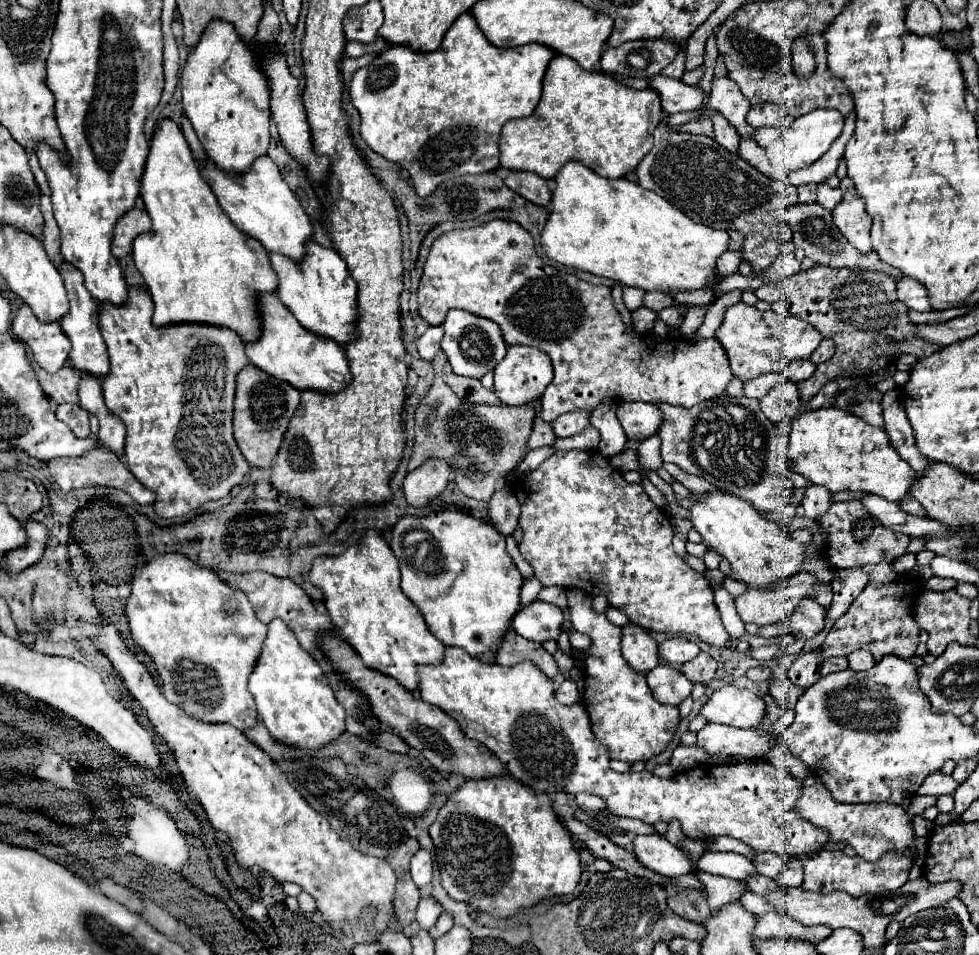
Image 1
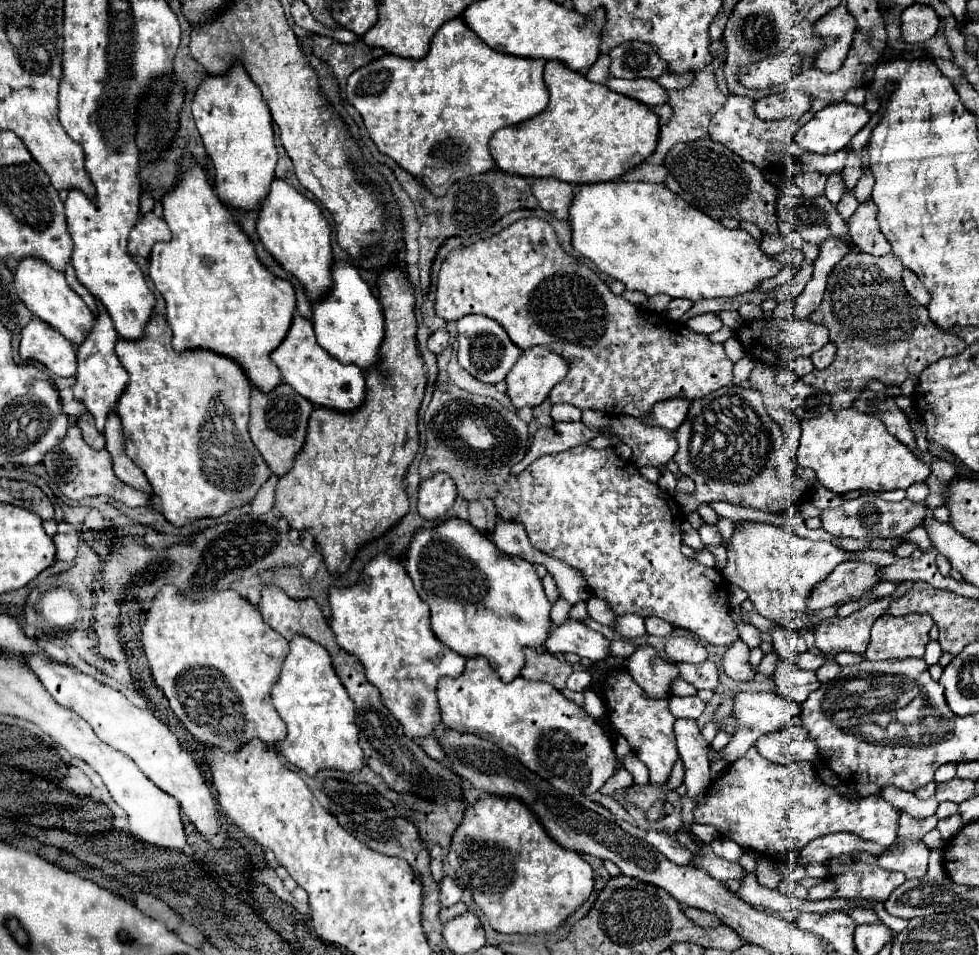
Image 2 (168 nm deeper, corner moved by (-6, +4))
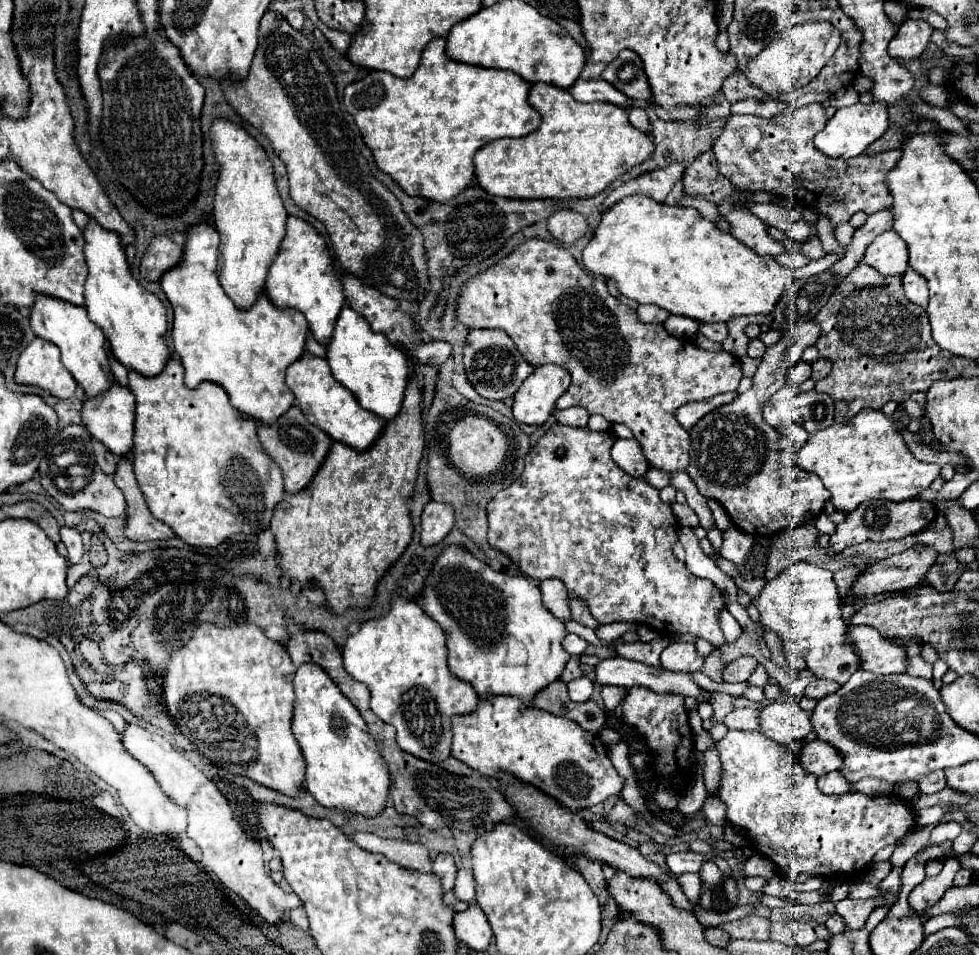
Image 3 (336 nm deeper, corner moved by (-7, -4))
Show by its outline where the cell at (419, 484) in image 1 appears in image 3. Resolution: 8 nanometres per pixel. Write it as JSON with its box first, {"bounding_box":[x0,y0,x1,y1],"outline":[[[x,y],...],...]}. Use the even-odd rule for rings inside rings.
{"bounding_box":[422,501,454,547],"outline":[[[430,501],[422,513],[422,545],[432,547],[444,541],[444,537],[454,529],[454,511],[446,503]]]}

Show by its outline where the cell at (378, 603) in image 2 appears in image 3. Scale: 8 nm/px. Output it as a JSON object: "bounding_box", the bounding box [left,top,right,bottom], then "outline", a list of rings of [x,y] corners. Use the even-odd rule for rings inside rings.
{"bounding_box":[342,599,478,763],"outline":[[[394,599],[390,613],[366,621],[346,639],[342,649],[346,671],[370,689],[370,709],[386,723],[394,725],[396,741],[402,751],[428,763],[442,763],[452,755],[452,717],[470,715],[476,711],[478,695],[470,683],[464,683],[448,671],[446,635],[434,619],[430,619],[416,601]]]}

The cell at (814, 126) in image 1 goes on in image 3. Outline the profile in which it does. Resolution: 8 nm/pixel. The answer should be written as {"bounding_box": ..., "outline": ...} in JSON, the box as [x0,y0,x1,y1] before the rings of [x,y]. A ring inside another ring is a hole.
{"bounding_box":[814,103,888,159],"outline":[[[856,103],[852,107],[838,109],[836,115],[828,121],[828,125],[814,137],[814,145],[828,157],[850,159],[864,153],[874,141],[878,141],[888,129],[888,107],[886,103]]]}

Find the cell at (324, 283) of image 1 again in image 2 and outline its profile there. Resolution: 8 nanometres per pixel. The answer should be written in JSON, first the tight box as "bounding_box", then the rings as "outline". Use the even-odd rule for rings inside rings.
{"bounding_box":[311,261,383,369],"outline":[[[337,261],[331,265],[331,279],[333,287],[331,291],[327,291],[325,299],[317,299],[317,303],[311,301],[311,321],[317,343],[341,363],[355,363],[361,369],[367,369],[377,363],[379,345],[383,341],[381,305],[371,293],[371,287],[347,261]]]}

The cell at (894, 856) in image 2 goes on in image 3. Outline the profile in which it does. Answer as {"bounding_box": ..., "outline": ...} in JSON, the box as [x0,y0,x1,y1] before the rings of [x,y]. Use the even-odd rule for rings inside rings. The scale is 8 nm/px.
{"bounding_box":[908,859,960,911],"outline":[[[946,859],[944,861],[944,869],[942,869],[940,875],[926,877],[924,883],[918,885],[910,893],[910,897],[908,897],[910,907],[914,911],[926,911],[926,909],[934,907],[942,899],[942,895],[954,885],[954,875],[956,875],[958,869],[960,869],[960,861],[958,859]]]}

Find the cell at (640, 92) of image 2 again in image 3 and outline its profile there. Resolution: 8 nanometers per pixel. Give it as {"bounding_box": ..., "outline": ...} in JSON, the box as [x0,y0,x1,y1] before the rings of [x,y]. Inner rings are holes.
{"bounding_box":[568,79,628,105],"outline":[[[578,79],[568,91],[576,101],[582,101],[582,103],[606,101],[606,103],[614,103],[614,105],[626,105],[626,101],[628,101],[626,95],[622,95],[616,87],[612,87],[604,79],[594,79],[594,81]]]}

